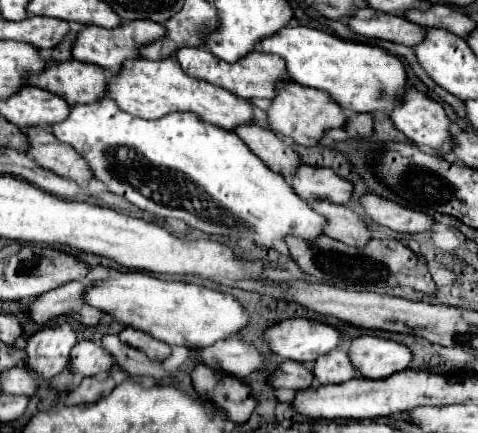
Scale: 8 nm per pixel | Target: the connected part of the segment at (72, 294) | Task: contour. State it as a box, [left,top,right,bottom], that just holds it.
[24,281,102,325]

